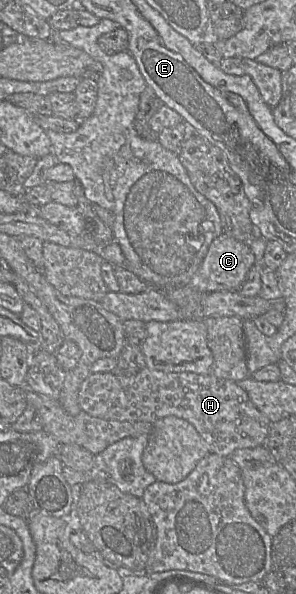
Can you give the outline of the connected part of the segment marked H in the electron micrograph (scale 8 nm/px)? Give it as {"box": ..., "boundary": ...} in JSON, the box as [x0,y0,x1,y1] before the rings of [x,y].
{"box":[78,367,271,456],"boundary":[[[145,367],[133,376],[118,376],[113,372],[91,373],[81,384],[78,404],[93,417],[117,421],[143,421],[153,424],[157,419],[176,416],[191,423],[209,446],[210,452],[230,456],[236,449],[263,445],[271,421],[250,400],[236,381],[218,378],[212,373],[164,372]]]}

